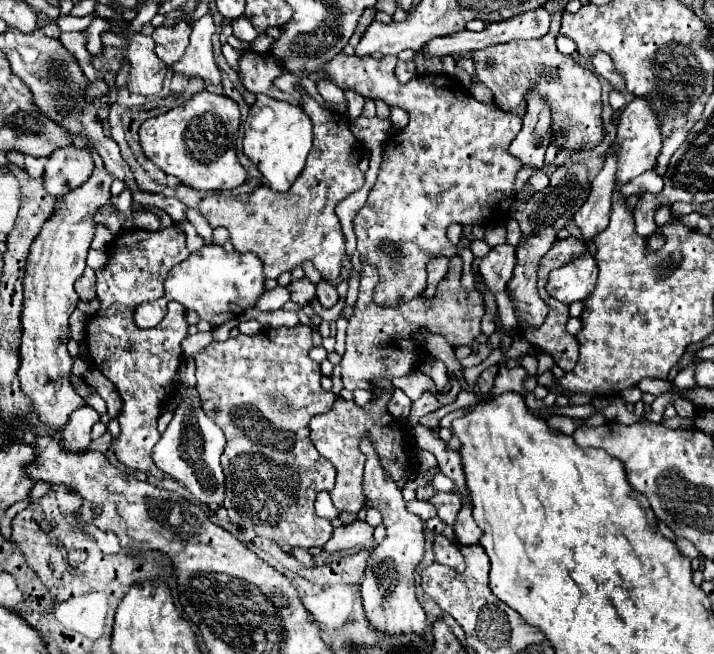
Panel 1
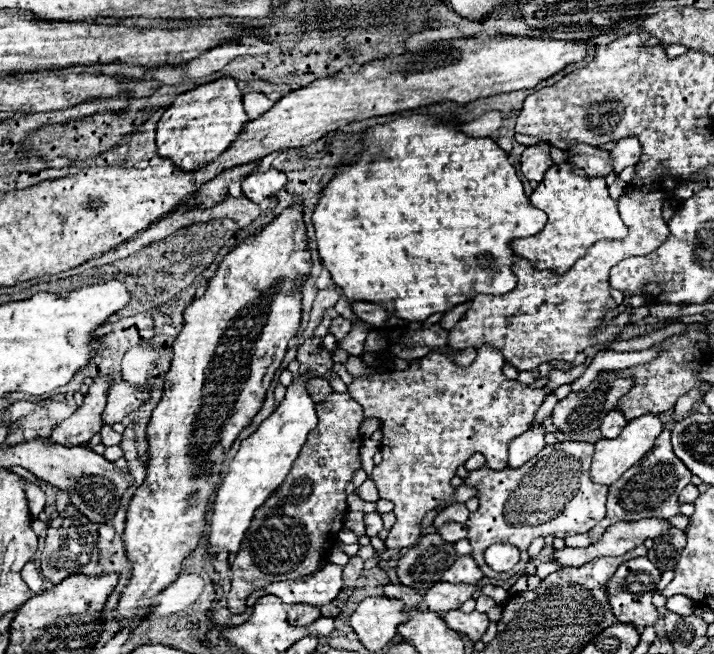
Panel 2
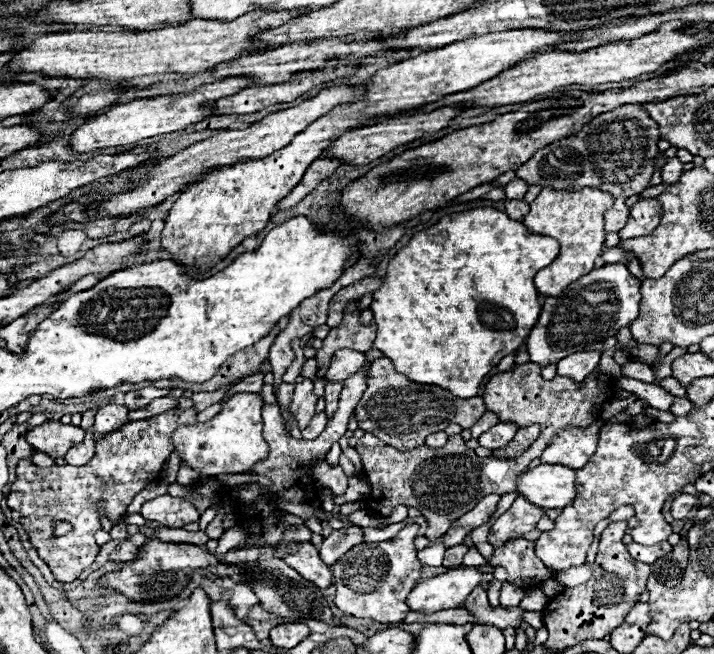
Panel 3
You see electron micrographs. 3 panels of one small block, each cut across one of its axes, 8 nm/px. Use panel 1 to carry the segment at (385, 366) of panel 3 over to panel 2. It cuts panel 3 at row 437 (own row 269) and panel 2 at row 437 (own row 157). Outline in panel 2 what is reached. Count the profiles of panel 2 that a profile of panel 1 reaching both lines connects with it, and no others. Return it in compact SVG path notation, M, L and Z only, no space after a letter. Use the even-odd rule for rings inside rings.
M492 346L476 348L476 358L470 366L454 364L452 352L432 350L428 356L414 362L408 370L394 370L384 376L374 376L372 380L356 378L348 392L350 396L362 404L364 416L378 416L382 422L382 462L374 468L370 478L376 482L380 498L394 502L396 524L390 530L386 542L388 550L400 550L414 546L420 538L420 520L426 512L434 510L438 504L452 498L454 488L450 480L456 476L456 468L464 464L474 452L484 454L486 464L494 470L502 470L508 466L508 444L512 438L520 436L524 428L528 428L542 404L542 400L550 394L542 388L532 390L526 384L516 380L508 380L502 374L504 356Z

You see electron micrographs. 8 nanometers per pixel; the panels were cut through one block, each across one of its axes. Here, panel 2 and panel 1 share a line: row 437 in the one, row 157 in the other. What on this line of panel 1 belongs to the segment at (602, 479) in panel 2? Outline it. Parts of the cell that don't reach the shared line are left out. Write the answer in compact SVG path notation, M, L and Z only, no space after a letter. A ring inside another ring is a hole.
M634 98L624 108L624 112L620 114L616 132L618 132L618 140L620 140L618 174L616 174L616 182L618 184L624 184L624 182L640 176L646 170L654 170L656 168L656 158L660 156L660 148L662 148L664 136L662 136L658 114L652 110L652 106L650 106L650 102L646 98Z

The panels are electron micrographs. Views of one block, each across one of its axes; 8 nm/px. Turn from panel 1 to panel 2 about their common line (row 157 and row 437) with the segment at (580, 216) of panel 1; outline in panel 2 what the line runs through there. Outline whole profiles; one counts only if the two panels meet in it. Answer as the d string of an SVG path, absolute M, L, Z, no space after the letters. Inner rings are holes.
M612 410L612 412L608 412L608 416L604 416L604 420L600 424L600 430L602 430L604 438L616 438L622 432L624 426L626 426L624 414L618 412L618 410Z

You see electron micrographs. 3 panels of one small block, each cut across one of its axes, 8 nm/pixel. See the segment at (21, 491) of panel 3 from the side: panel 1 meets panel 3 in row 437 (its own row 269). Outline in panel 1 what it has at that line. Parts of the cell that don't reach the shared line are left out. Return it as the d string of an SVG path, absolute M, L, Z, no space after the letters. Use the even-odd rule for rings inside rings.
M168 226L156 232L148 230L122 230L116 234L108 252L110 260L104 270L96 272L96 296L100 298L100 310L86 322L86 346L92 356L92 366L98 368L120 392L120 430L122 434L112 440L116 458L130 470L152 474L154 478L166 478L152 464L152 448L160 440L158 418L166 396L176 388L176 368L182 364L180 342L188 336L186 308L176 302L168 302L164 320L154 328L138 328L134 322L134 310L144 300L158 300L164 296L164 280L168 272L184 262L190 252L186 248L186 234L176 226Z

